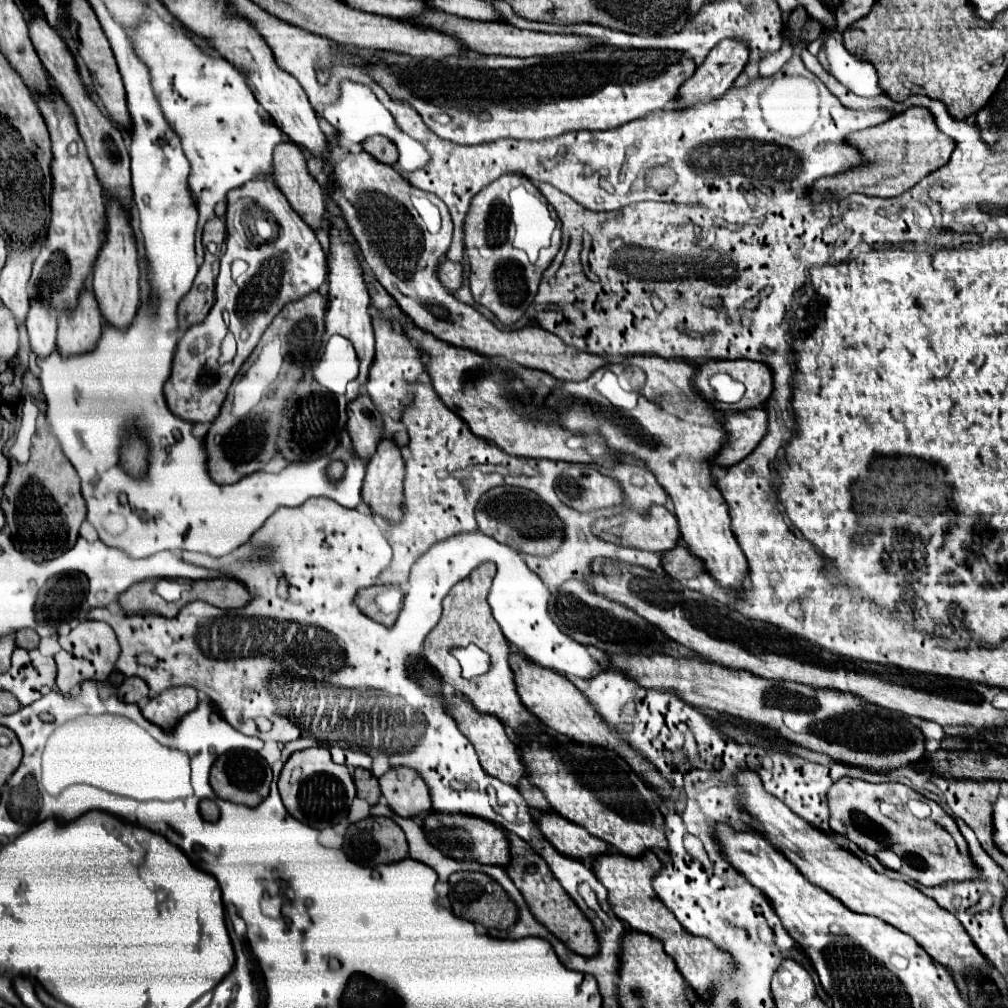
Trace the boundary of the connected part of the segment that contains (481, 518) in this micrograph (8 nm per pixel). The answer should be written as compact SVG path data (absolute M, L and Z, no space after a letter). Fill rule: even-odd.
M493 487L489 493L481 497L475 509L475 517L481 533L529 555L553 555L563 541L561 519L543 499L539 499L529 489L525 491L517 487ZM531 531L535 535L531 535Z

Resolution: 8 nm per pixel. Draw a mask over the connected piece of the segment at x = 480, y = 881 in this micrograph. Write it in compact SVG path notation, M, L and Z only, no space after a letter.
M459 871L449 877L449 901L457 917L467 921L477 921L487 929L509 929L517 921L517 907L503 891L503 887L485 873L477 871Z

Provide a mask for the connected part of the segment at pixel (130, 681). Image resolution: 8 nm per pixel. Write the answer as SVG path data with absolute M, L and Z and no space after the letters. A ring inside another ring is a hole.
M127 677L121 687L117 689L119 697L127 703L139 703L149 695L149 687L145 685L145 681L137 679L137 677Z

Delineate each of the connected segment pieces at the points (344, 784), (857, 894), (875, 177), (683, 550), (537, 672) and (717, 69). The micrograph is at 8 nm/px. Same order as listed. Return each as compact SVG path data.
M311 747L295 751L289 757L279 777L279 793L287 811L297 821L311 825L313 829L325 829L347 817L351 801L355 799L355 785L349 769L345 765L337 765L327 747Z
M753 769L737 771L733 783L737 785L739 791L743 791L741 795L743 807L751 815L751 819L761 827L767 841L777 845L779 851L805 875L807 881L811 881L813 885L819 885L833 897L841 899L845 907L849 907L851 911L885 919L885 923L911 935L937 963L949 967L951 971L965 975L965 973L973 973L975 969L989 975L983 955L973 945L971 937L965 933L959 919L953 917L953 913L949 913L947 909L941 909L937 901L923 895L917 887L905 881L893 881L873 871L867 863L863 863L851 851L835 845L823 831L815 829L805 819L797 817L793 811L787 809L783 801L777 801L777 797L767 793L757 771Z
M909 107L907 111L893 115L889 121L851 133L849 143L855 145L865 159L871 163L863 169L853 169L849 173L819 179L813 185L813 197L819 199L827 193L835 195L837 199L849 195L849 193L865 193L865 195L877 195L877 197L897 197L905 191L909 191L913 185L917 185L921 179L925 179L929 173L941 169L949 163L949 155L955 149L955 141L951 137L945 137L941 129L937 129L937 123L933 121L933 113L925 107Z
M675 547L671 551L665 551L663 567L675 579L693 579L705 573L703 561L699 557L693 557L693 553L689 553L687 547Z
M511 653L511 669L513 669L513 681L515 681L515 689L517 695L521 699L521 703L529 709L529 713L537 715L539 721L543 721L547 727L551 727L553 731L571 737L577 743L589 743L589 745L603 745L607 749L617 751L621 757L625 757L625 761L637 771L645 775L645 781L651 783L655 787L655 791L663 797L667 797L671 793L669 783L657 773L657 769L647 763L641 755L637 755L627 743L623 743L607 725L605 721L595 713L595 709L591 707L591 703L577 691L577 687L559 671L551 671L551 669L541 669L541 665L527 661L527 657L519 655L519 653Z
M725 39L725 41L721 41L705 57L705 61L697 67L693 77L687 79L681 85L681 89L679 89L679 101L681 101L679 107L685 109L685 107L693 107L695 103L701 103L701 101L711 101L711 99L721 97L729 89L729 85L733 85L737 75L743 71L743 67L747 65L747 59L749 59L749 47L745 45L745 41L741 41L741 39Z

